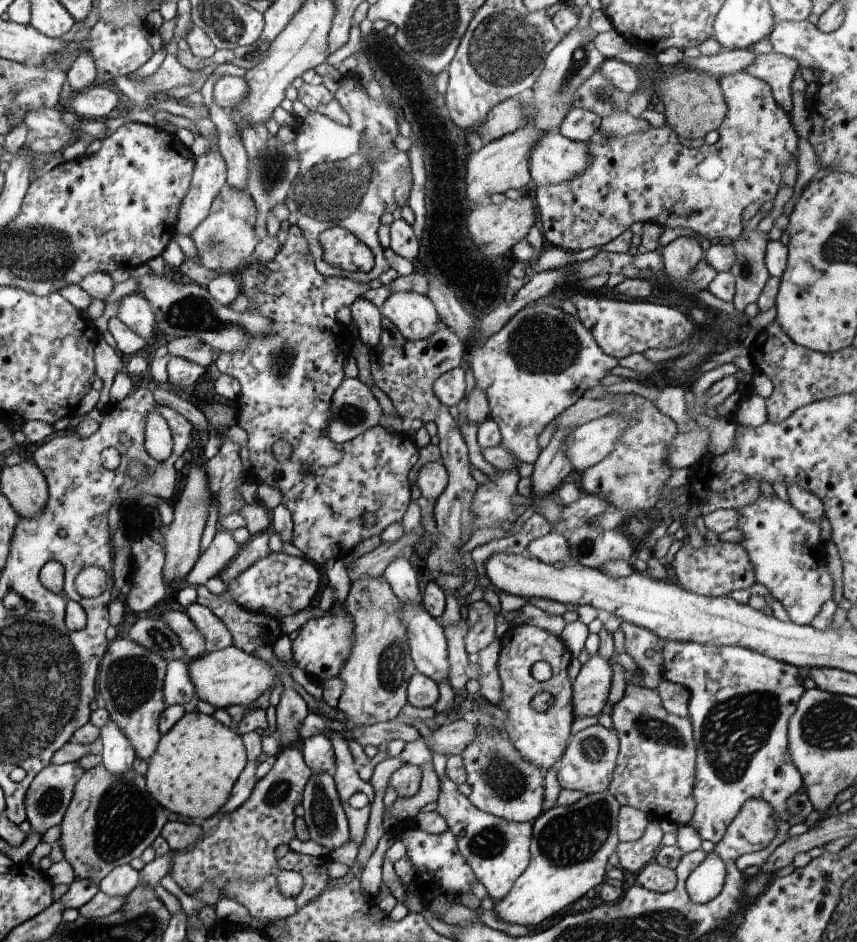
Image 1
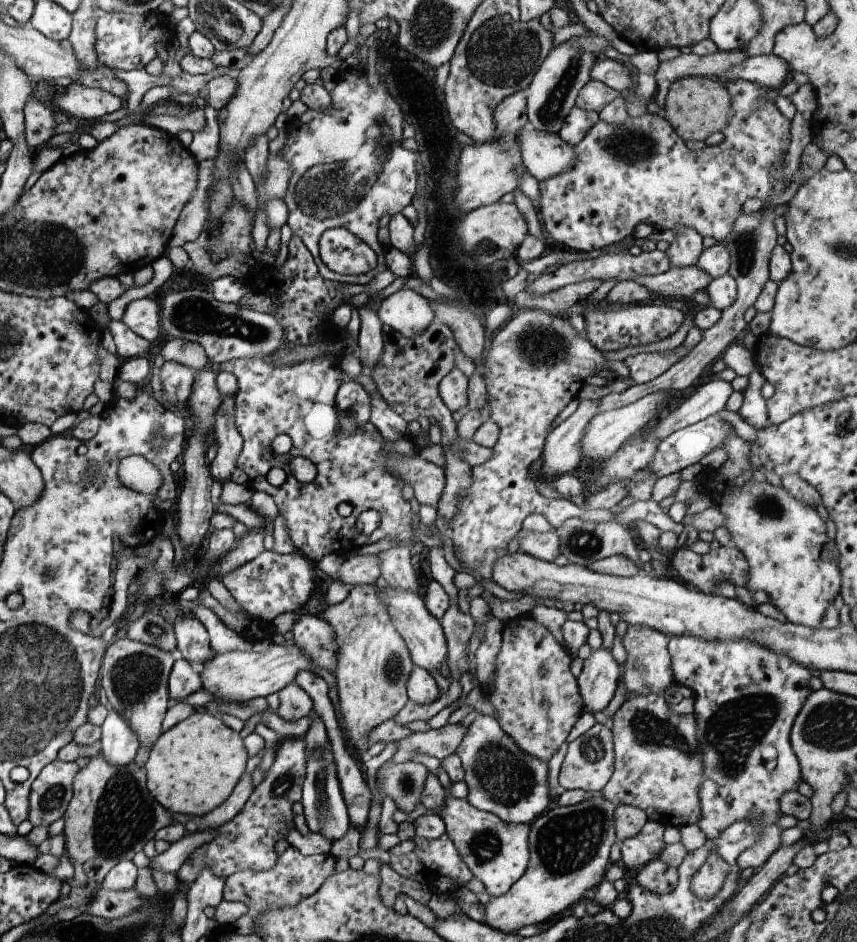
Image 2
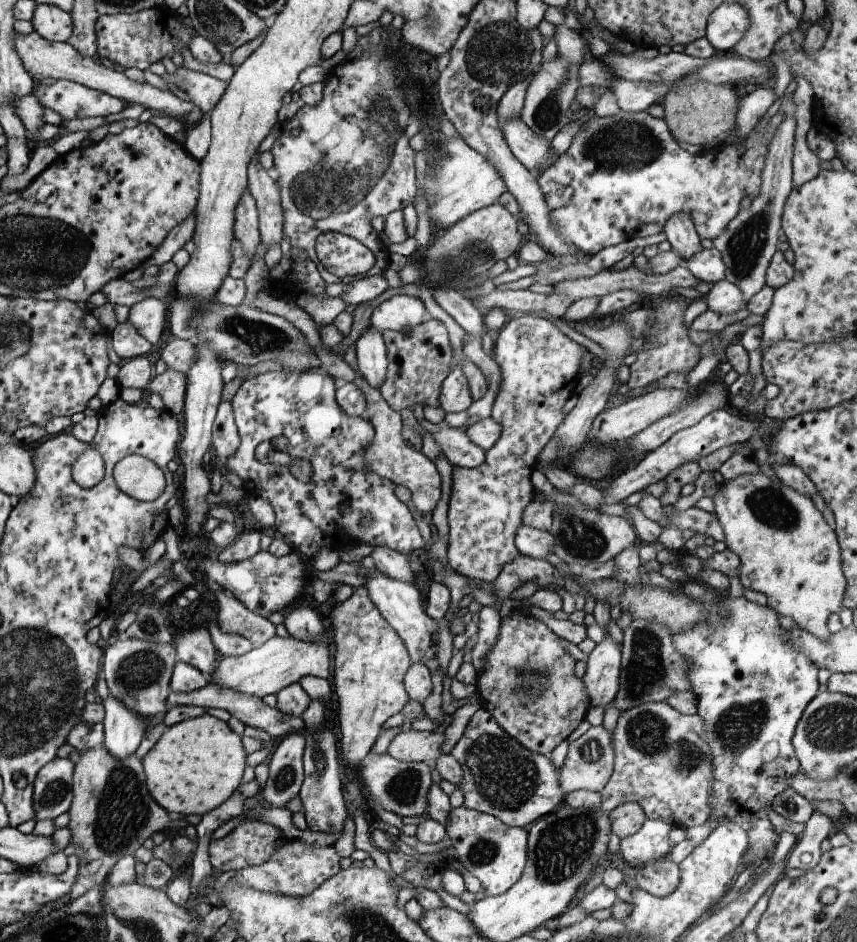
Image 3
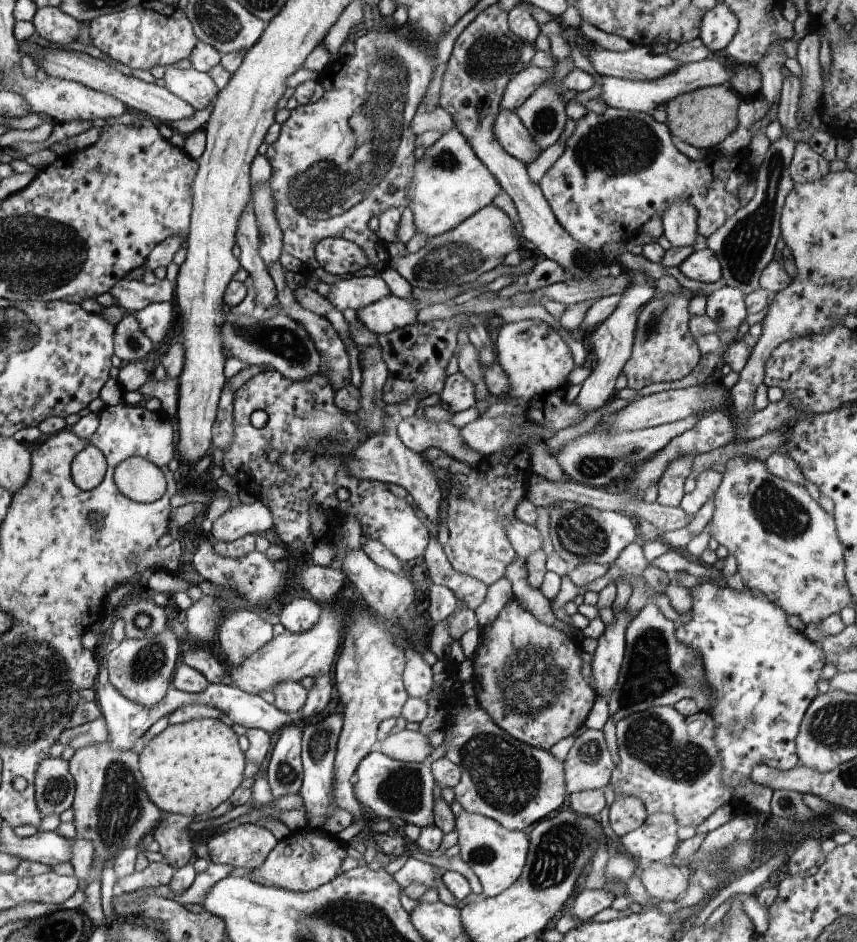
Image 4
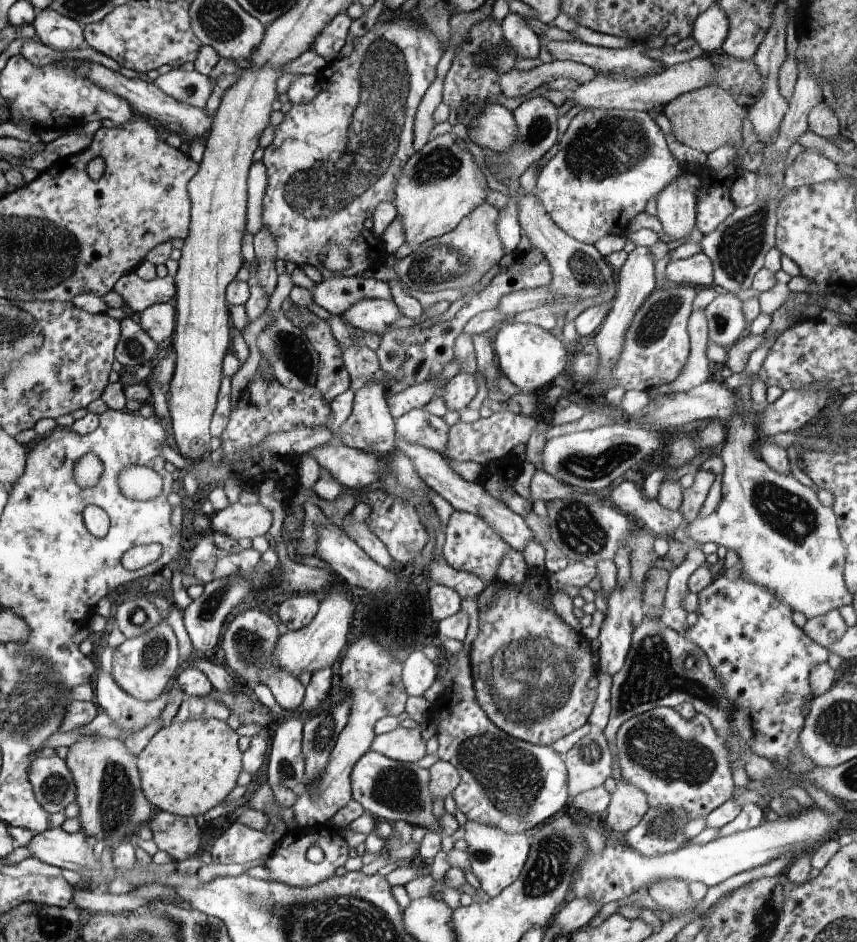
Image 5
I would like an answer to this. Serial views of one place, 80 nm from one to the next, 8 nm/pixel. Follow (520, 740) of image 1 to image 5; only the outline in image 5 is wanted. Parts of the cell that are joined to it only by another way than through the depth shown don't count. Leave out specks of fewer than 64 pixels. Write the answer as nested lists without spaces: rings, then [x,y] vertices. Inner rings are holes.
[[[530,572],[524,587],[505,584],[497,594],[495,603],[488,610],[479,612],[479,633],[470,652],[477,703],[498,728],[514,738],[535,745],[554,744],[559,738],[588,723],[597,699],[597,691],[588,688],[588,680],[597,676],[595,664],[591,660],[591,644],[581,632],[570,628],[553,609],[548,573]]]

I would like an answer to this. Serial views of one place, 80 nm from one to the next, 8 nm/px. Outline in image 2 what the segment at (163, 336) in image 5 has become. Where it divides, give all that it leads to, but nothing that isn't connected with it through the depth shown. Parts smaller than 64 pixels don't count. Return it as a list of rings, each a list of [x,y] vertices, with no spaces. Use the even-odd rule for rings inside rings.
[[[135,295],[126,306],[126,310],[122,312],[120,321],[145,340],[155,341],[160,336],[162,326],[159,300],[155,296],[139,297]]]

